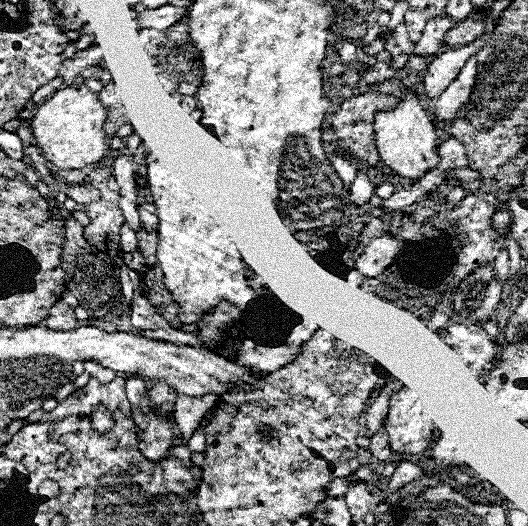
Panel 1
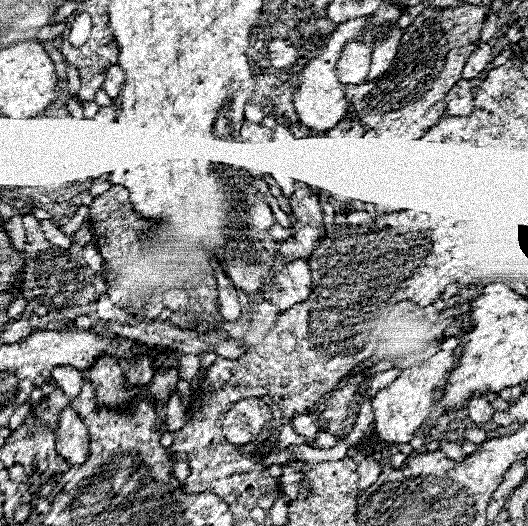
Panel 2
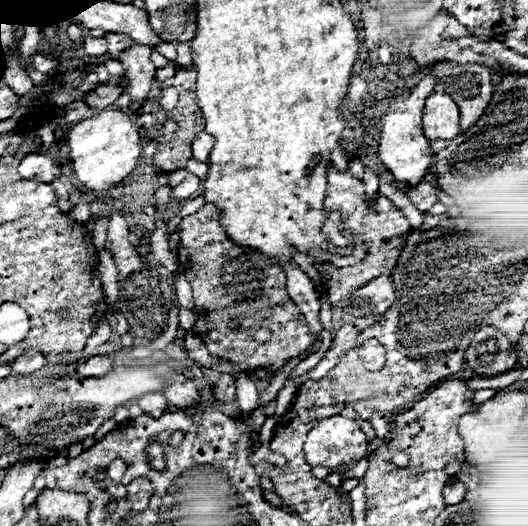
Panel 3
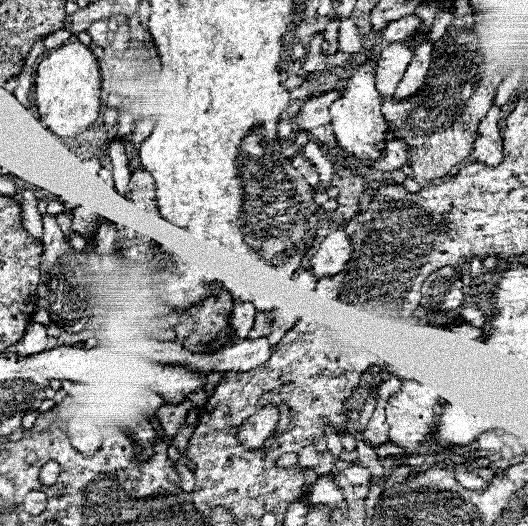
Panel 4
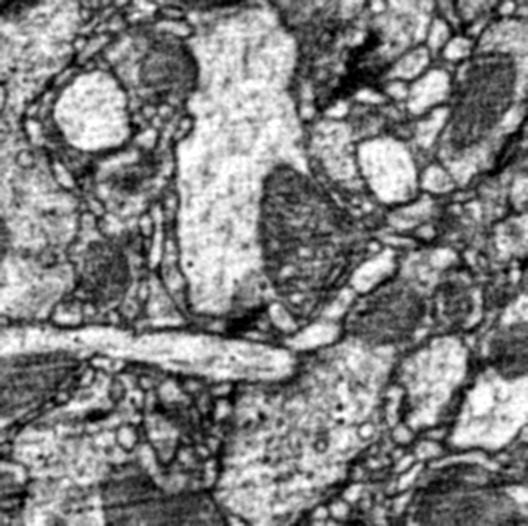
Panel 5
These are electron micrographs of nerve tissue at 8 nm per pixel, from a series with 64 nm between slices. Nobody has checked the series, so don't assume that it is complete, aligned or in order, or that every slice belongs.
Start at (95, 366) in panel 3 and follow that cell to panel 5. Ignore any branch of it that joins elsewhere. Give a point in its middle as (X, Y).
(69, 313)

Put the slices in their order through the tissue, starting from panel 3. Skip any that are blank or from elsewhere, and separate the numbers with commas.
3, 2, 4, 1, 5

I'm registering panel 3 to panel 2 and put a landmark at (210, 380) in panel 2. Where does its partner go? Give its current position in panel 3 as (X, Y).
(296, 405)

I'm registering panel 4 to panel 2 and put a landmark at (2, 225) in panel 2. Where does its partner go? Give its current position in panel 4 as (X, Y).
(19, 220)

